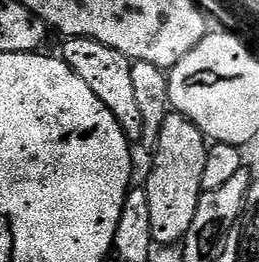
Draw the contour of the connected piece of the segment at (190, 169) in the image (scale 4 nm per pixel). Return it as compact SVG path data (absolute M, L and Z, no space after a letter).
M168 113L164 118L153 150L155 164L151 167L151 176L145 182L149 197L149 226L153 228L156 244L179 245L189 233L189 225L193 225L193 217L204 192L203 178L208 146L207 136L201 133L193 120L178 113Z

